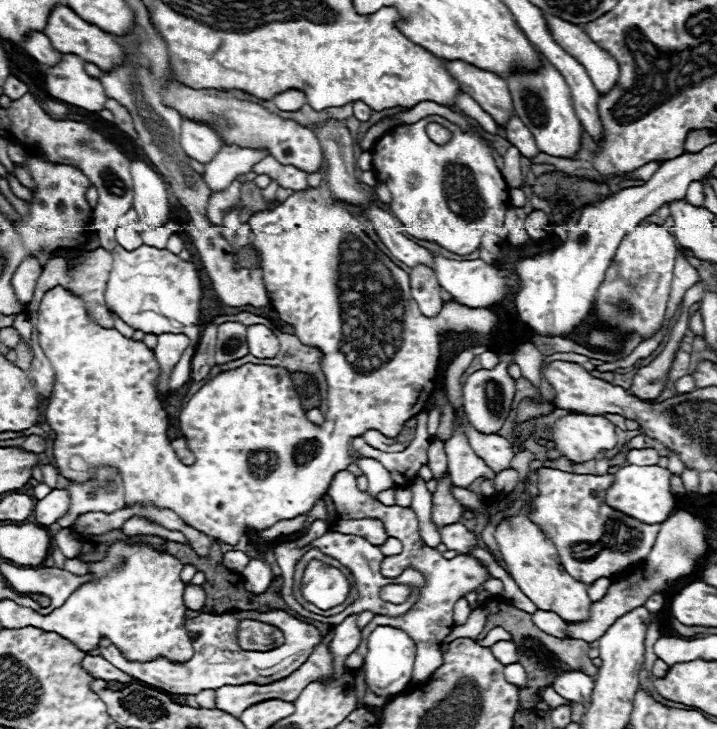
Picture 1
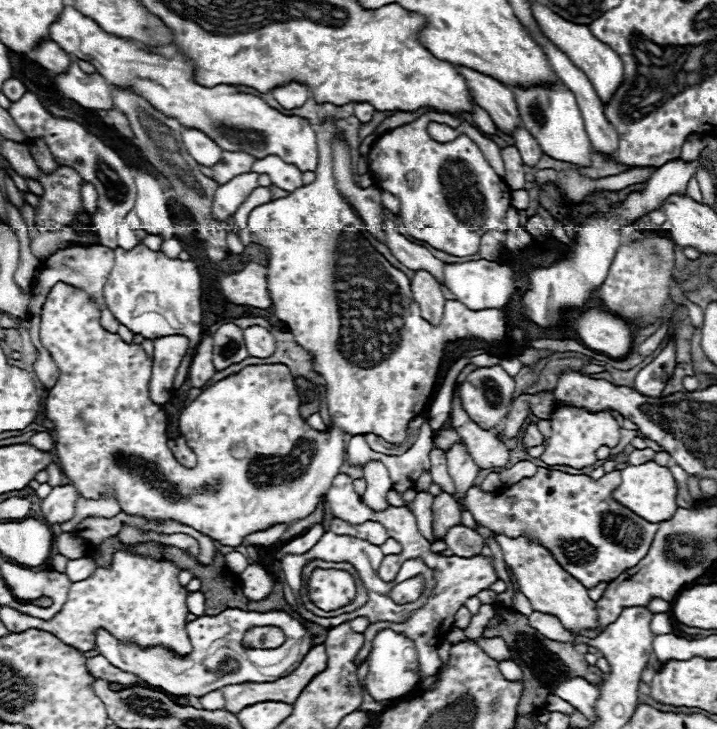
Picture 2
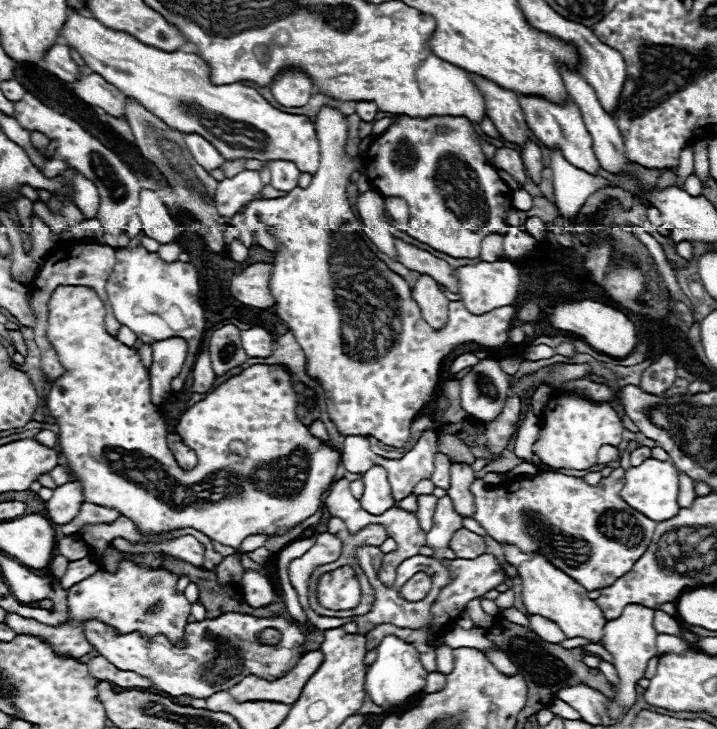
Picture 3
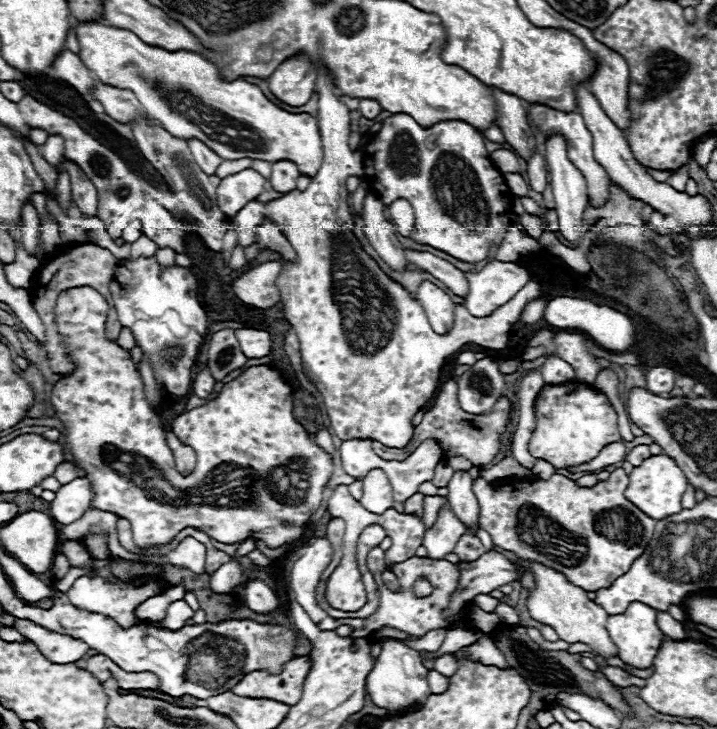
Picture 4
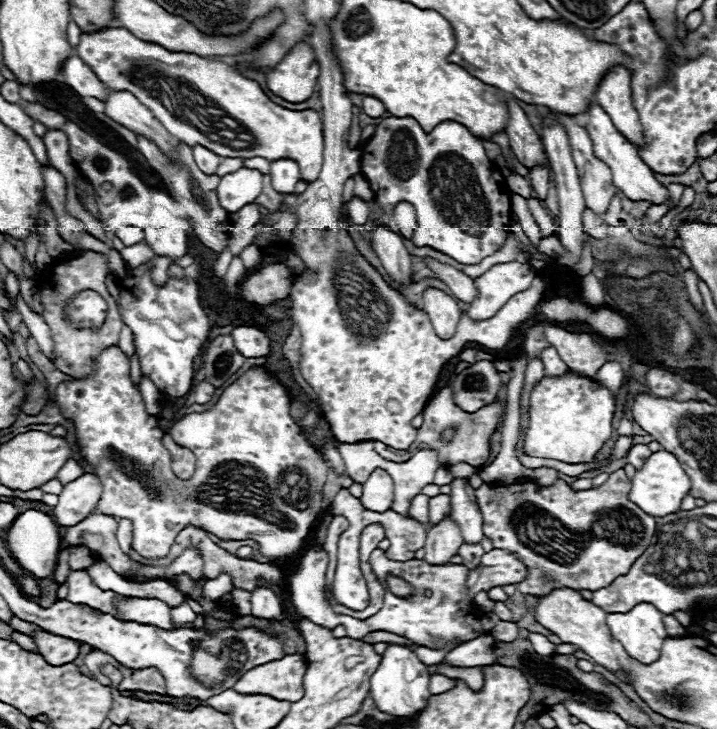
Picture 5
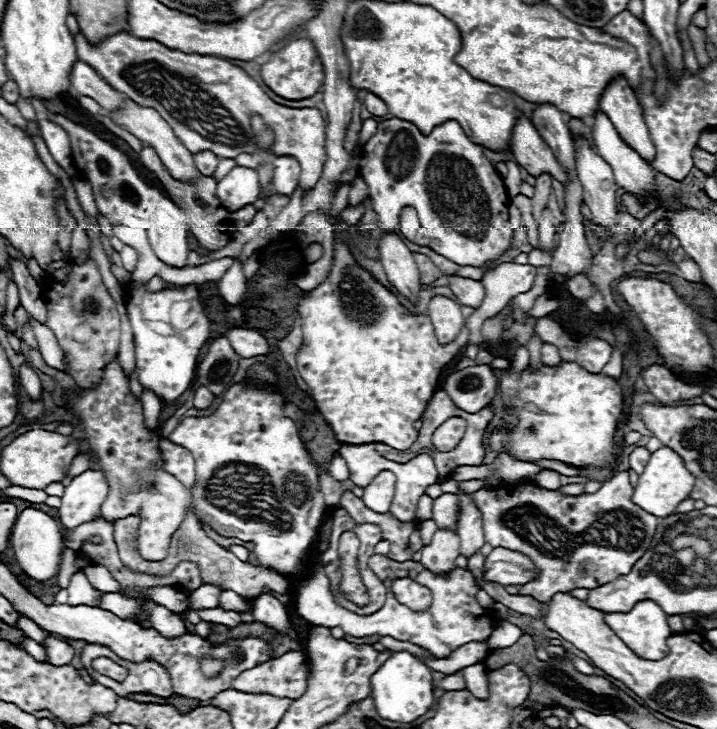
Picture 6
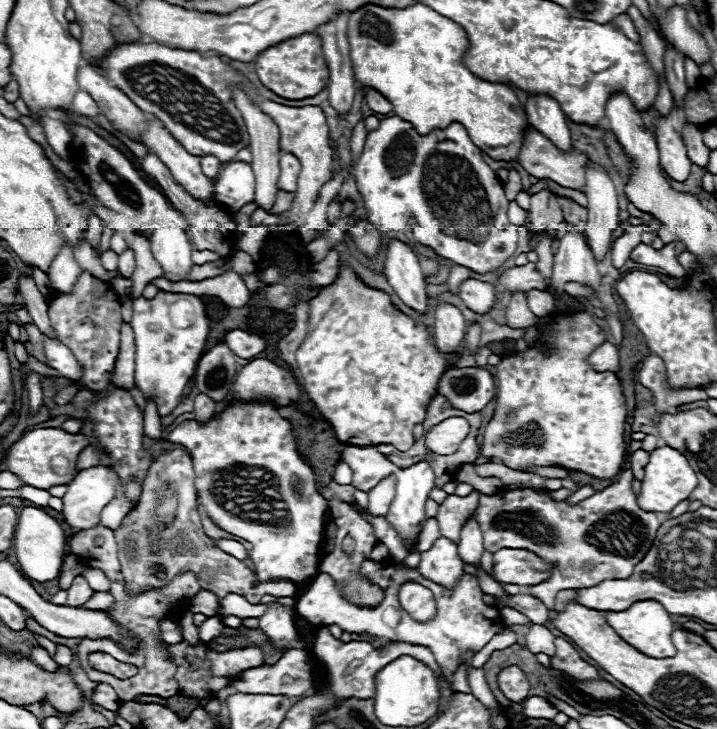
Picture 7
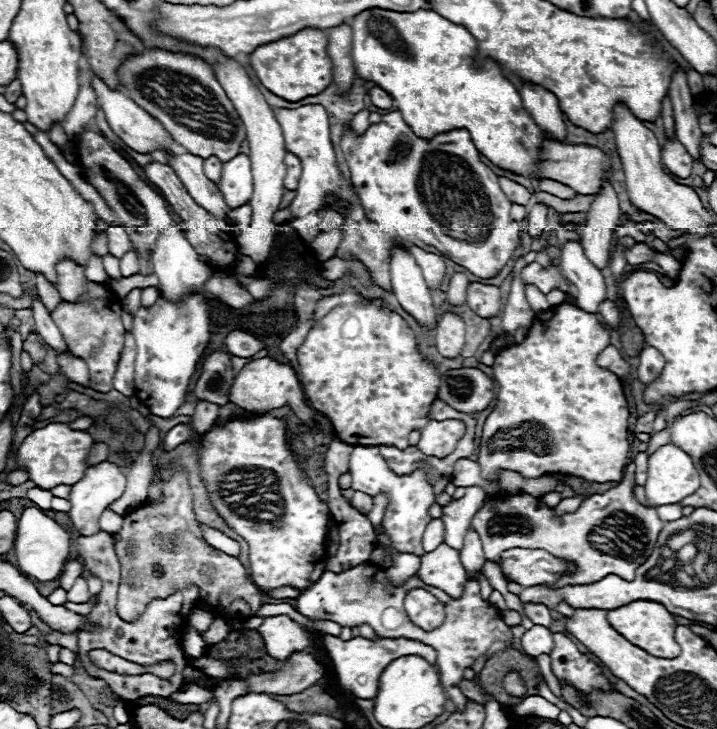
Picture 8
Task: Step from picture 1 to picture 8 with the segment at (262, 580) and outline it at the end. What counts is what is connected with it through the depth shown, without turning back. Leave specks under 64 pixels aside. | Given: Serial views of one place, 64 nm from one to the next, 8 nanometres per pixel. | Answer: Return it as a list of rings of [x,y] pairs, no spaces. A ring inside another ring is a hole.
[[[266,616],[258,632],[264,638],[264,646],[268,654],[276,660],[286,660],[292,652],[304,650],[312,644],[312,636],[290,616]]]

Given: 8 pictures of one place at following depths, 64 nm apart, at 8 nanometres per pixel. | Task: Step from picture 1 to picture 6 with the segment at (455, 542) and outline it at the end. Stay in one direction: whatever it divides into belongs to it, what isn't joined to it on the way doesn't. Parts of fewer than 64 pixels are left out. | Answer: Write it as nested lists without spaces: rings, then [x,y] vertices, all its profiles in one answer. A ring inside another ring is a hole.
[[[476,552],[476,554],[468,556],[468,570],[478,578],[478,582],[482,580],[482,568],[484,568],[484,556],[482,556],[482,552]]]

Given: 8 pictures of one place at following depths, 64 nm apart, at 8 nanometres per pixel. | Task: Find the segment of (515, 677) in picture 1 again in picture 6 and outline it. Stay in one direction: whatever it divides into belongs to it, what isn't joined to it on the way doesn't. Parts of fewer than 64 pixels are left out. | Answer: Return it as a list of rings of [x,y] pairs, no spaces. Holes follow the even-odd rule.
[[[470,642],[464,644],[462,648],[458,648],[456,652],[452,652],[452,656],[448,658],[440,658],[440,660],[426,660],[426,664],[432,670],[438,670],[444,674],[454,674],[460,668],[472,666],[472,664],[482,663],[487,657],[489,651],[487,642]]]

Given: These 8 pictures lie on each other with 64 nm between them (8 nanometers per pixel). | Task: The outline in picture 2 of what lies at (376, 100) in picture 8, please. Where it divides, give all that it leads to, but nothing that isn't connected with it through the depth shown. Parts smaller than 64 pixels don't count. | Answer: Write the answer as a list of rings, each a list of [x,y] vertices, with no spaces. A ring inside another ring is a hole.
[[[366,102],[354,104],[354,116],[356,116],[360,122],[370,122],[372,116],[374,116],[374,112],[376,112],[376,110],[374,110],[370,104],[366,104]]]

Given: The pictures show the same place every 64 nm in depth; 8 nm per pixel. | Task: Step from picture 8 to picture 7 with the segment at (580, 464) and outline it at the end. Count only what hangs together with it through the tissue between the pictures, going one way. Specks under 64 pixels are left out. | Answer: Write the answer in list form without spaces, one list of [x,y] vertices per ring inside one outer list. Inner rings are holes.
[[[588,312],[574,316],[552,316],[550,330],[540,332],[540,344],[528,348],[526,354],[512,354],[502,358],[496,366],[498,404],[496,414],[484,430],[482,456],[522,470],[526,466],[562,466],[580,470],[596,478],[614,478],[626,460],[624,428],[614,428],[614,420],[626,420],[627,406],[620,381],[614,372],[596,372],[588,366],[586,356],[607,340],[607,335]]]

